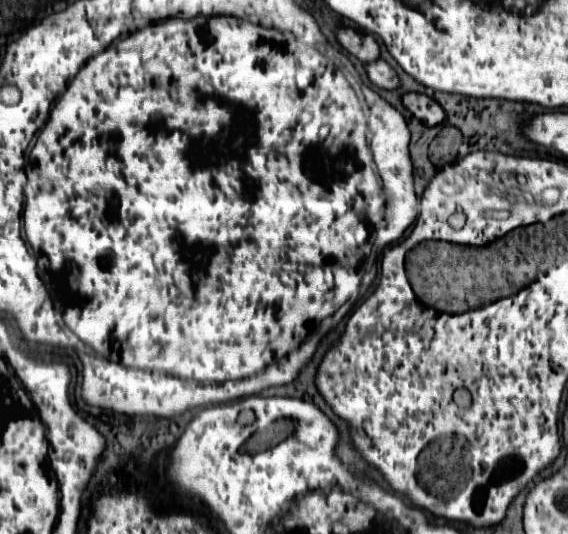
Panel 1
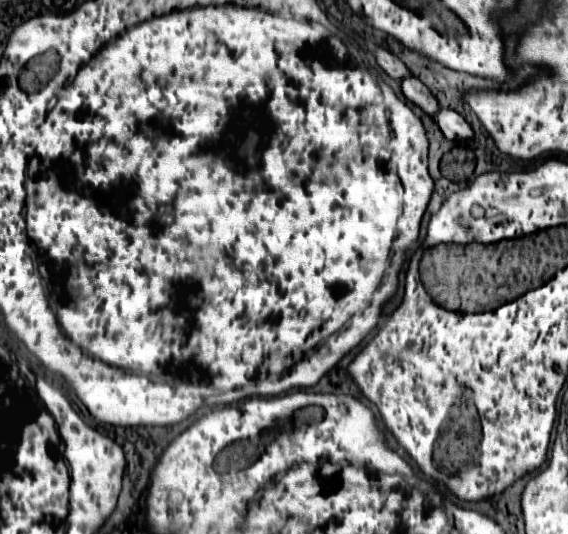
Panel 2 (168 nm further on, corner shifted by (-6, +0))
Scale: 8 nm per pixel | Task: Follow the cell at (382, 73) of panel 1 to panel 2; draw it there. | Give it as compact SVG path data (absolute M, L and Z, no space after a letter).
M418 78L402 80L402 92L404 92L404 96L410 102L414 102L416 106L420 106L430 118L434 118L438 114L438 110L440 110L438 100L432 96L432 92Z

